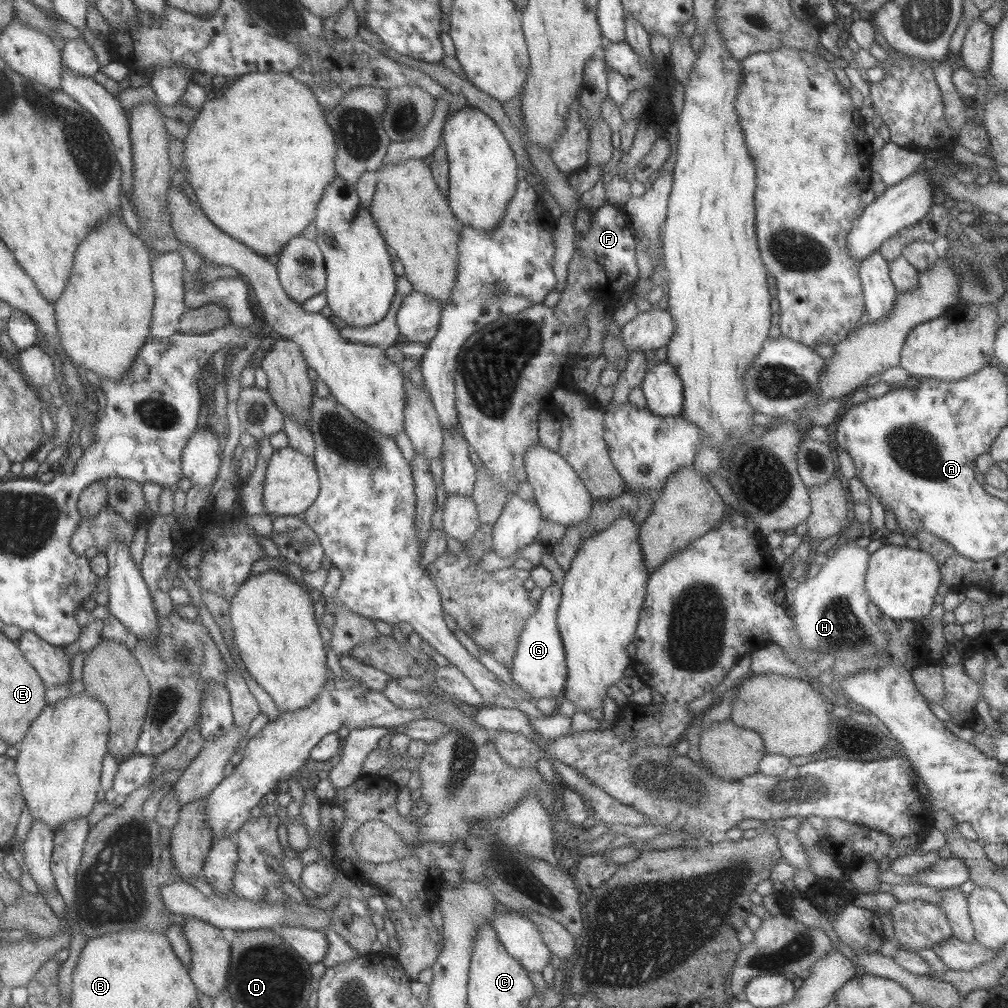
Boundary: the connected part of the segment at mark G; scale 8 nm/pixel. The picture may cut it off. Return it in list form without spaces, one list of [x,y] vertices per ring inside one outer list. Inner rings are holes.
[[[553,584],[542,589],[542,595],[537,601],[535,612],[525,621],[513,655],[512,668],[509,671],[511,674],[510,679],[515,682],[517,686],[520,686],[523,692],[526,692],[533,698],[531,702],[535,702],[539,698],[556,697],[564,689],[567,667],[565,667],[565,653],[556,625],[556,612],[560,603],[560,598],[561,591],[559,585]]]

